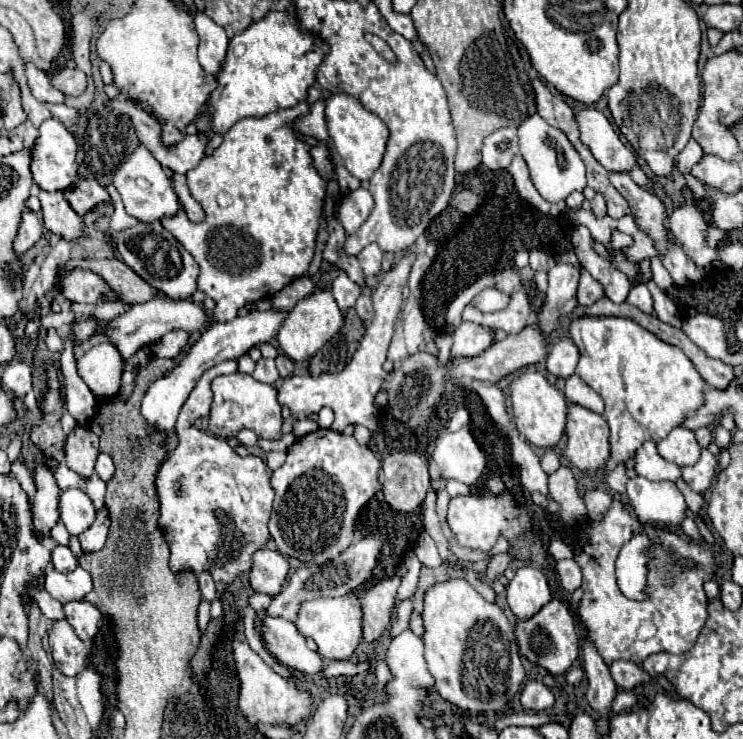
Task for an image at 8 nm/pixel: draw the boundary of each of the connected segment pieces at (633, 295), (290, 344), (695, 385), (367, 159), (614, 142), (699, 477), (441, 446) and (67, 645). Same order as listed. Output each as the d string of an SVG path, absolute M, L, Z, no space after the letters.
M637 285L629 291L629 297L627 297L627 303L639 307L643 313L651 315L653 313L653 297L647 289L647 285Z
M317 291L305 299L301 299L291 309L287 321L281 325L281 329L277 333L277 343L289 359L301 363L301 361L311 359L341 327L343 327L343 315L341 315L339 307L335 305L331 291Z
M575 317L567 325L567 337L579 349L579 365L575 375L595 389L605 401L605 419L611 429L611 455L603 467L609 475L617 465L625 465L645 443L659 443L667 433L681 425L685 415L695 413L703 405L705 381L673 345L663 343L639 323L623 317Z
M343 91L327 97L325 121L327 121L329 137L339 153L339 157L343 159L343 165L347 167L347 171L361 181L371 179L371 173L381 165L381 159L385 153L385 145L387 145L387 137L389 137L387 125L375 113L365 109L355 97L351 97L349 93L343 93Z
M585 107L575 113L575 119L579 125L581 143L607 171L625 173L637 165L635 155L623 145L623 141L601 111Z
M703 449L701 457L695 465L683 467L683 479L691 491L705 493L713 483L715 469L717 469L717 459L711 455L709 449Z
M469 425L457 433L443 429L431 457L445 479L461 481L467 487L479 487L487 475L487 459L475 443Z
M67 621L53 623L53 629L49 633L49 645L51 645L51 657L55 661L55 667L63 675L75 677L87 667L89 649L83 641L79 641L79 637L73 633Z

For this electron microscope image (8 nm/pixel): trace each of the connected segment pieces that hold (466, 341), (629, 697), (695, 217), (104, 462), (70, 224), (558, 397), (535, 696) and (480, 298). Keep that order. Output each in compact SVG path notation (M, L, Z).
M461 323L453 331L451 357L473 357L483 353L495 339L495 329L477 323Z
M619 691L619 695L615 697L613 701L613 711L615 713L621 713L621 711L627 711L631 709L631 705L637 701L637 695L633 691Z
M683 203L677 211L673 211L669 229L675 241L683 247L685 255L697 267L709 267L717 259L717 249L709 249L705 243L707 221L695 203Z
M105 453L99 455L99 461L97 461L97 465L95 465L95 473L97 473L105 483L113 477L115 465L113 465L113 461L111 461L109 455L105 455Z
M37 191L37 197L41 201L41 213L45 219L45 227L51 233L61 235L63 239L71 241L83 235L85 227L81 217L71 209L71 205L67 203L67 199L63 197L61 191Z
M525 371L511 383L511 411L519 433L535 447L553 449L565 433L565 395L555 389L539 371Z
M527 681L523 691L521 691L519 701L521 701L521 707L525 711L547 711L553 707L555 697L543 683Z
M487 287L471 299L471 305L477 307L481 313L495 313L499 309L505 309L507 301L509 301L509 295L499 293L499 289L495 287Z

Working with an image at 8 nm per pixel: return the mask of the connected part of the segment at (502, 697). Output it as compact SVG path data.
M447 579L441 583L431 585L425 591L425 609L423 609L423 621L425 621L425 661L429 667L429 673L435 677L435 689L437 693L461 707L469 713L497 713L501 711L513 695L519 691L521 681L525 677L523 663L519 659L519 649L515 641L515 631L509 619L505 617L503 609L497 603L485 601L465 579Z

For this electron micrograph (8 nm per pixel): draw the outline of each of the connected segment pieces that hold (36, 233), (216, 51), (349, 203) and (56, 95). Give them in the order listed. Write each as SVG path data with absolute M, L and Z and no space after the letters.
M25 209L23 219L21 219L21 227L19 227L19 233L15 239L15 251L17 253L29 251L41 239L41 233L43 233L41 217L37 213Z
M201 11L195 13L193 25L199 33L199 63L207 73L215 75L221 69L223 57L227 53L229 37L221 25L217 25L211 17L207 17Z
M359 187L359 189L347 193L345 197L341 197L337 217L339 217L341 225L345 227L345 233L347 235L355 233L361 227L361 223L369 217L371 209L373 209L373 197L363 187Z
M25 61L25 77L27 77L27 85L31 95L37 101L45 101L45 103L63 103L65 95L59 93L51 83L49 77L45 75L45 71L39 71L37 67L33 67L33 61Z

